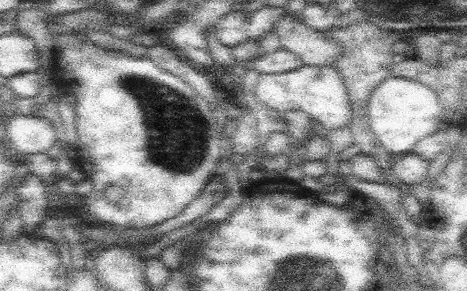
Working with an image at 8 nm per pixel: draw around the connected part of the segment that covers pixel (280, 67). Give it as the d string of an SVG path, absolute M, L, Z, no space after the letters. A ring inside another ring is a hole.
M285 48L273 53L263 54L254 59L240 63L247 69L256 69L260 74L280 74L303 67L303 60Z

